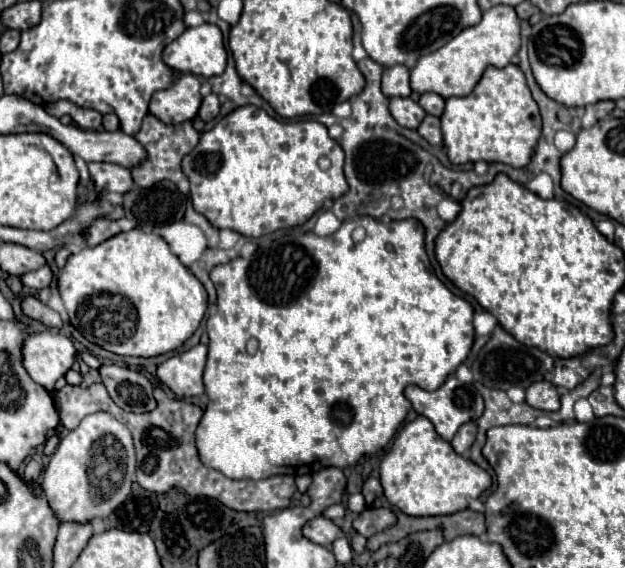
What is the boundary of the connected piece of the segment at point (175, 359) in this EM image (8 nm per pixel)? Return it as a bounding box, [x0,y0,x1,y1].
[157,344,207,398]

